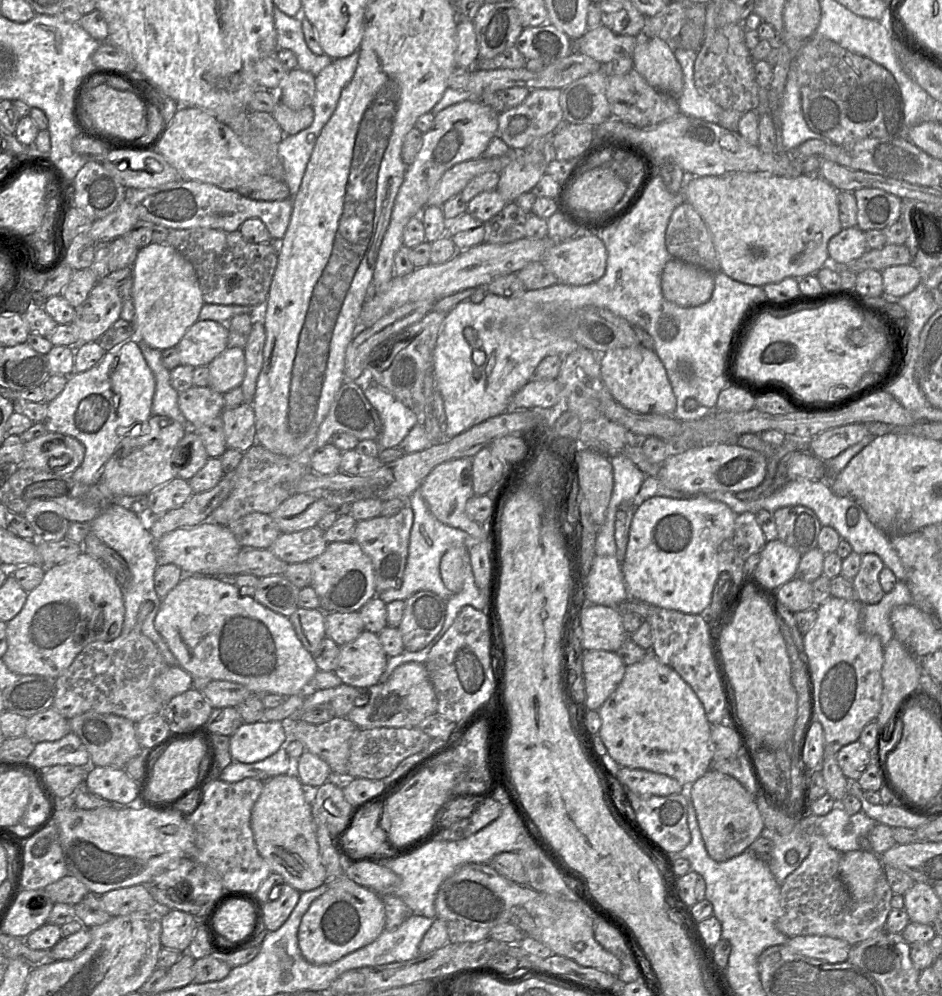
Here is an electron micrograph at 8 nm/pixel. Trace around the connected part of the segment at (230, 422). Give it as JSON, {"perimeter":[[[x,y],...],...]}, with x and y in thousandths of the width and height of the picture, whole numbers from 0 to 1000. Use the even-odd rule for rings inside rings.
{"perimeter":[[[266,405],[235,415],[241,451],[261,454],[272,445],[271,416]]]}

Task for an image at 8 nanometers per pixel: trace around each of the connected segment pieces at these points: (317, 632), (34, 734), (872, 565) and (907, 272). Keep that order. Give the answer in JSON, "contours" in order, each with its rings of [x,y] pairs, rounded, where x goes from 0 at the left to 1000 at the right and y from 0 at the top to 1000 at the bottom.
{"contours":[[[[316,610],[307,619],[317,643],[329,656],[333,656],[346,640],[345,617],[339,611]]],[[[57,711],[30,720],[27,739],[35,745],[56,745],[64,743],[75,735],[73,723]]],[[[929,555],[915,558],[912,574],[904,582],[910,595],[910,602],[915,606],[932,605],[939,594],[937,593],[933,577],[939,569],[937,562]]],[[[969,265],[942,268],[935,275],[937,292],[947,298],[961,297],[978,284],[977,274]]]]}

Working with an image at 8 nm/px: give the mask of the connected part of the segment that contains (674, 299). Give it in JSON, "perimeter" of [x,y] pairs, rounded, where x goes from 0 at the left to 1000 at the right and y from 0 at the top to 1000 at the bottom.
{"perimeter":[[[712,259],[702,276],[705,299],[723,308],[739,308],[752,303],[757,295],[759,274]]]}

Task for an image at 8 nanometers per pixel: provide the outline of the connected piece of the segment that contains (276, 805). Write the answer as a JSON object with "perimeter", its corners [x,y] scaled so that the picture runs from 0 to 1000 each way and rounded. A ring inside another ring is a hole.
{"perimeter":[[[310,775],[279,785],[279,793],[269,809],[265,825],[272,851],[286,867],[288,876],[297,878],[304,888],[317,896],[332,894],[345,887],[346,873],[339,857],[337,826],[321,786]]]}

